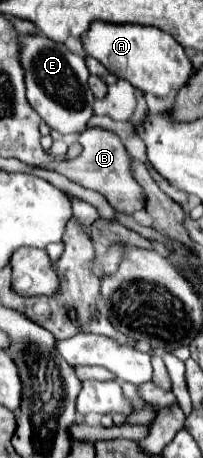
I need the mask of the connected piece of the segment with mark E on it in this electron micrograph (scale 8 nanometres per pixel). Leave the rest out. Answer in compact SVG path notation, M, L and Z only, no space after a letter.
M27 35L23 41L21 65L25 69L27 99L39 117L61 135L77 135L87 129L93 115L95 95L87 87L89 71L83 57L71 53L63 43L55 43L45 35Z

